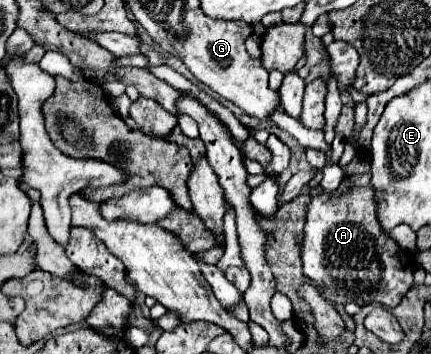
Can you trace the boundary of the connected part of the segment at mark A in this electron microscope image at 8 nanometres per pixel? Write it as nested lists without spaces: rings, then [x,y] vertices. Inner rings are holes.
[[[370,173],[346,175],[336,191],[310,189],[302,239],[302,269],[310,281],[330,291],[330,297],[324,297],[330,303],[346,305],[354,301],[356,305],[366,305],[366,301],[378,301],[382,305],[398,305],[408,293],[412,287],[412,263],[386,237],[374,217]]]

